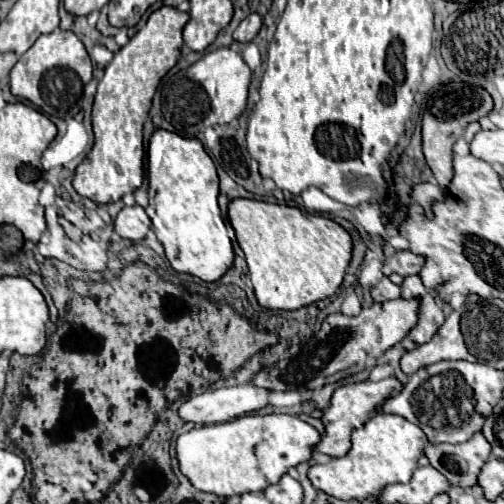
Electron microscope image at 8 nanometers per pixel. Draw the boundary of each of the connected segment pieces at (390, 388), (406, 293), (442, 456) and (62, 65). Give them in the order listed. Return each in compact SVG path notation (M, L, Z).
M385 378L379 382L357 382L357 384L347 384L341 386L333 392L331 398L331 406L329 412L323 414L323 426L325 426L325 436L321 438L319 444L313 446L313 452L321 452L327 456L345 456L351 448L351 432L355 428L361 428L375 412L377 408L391 398L393 394L397 394L401 390L401 382L397 378Z
M407 276L401 284L401 298L405 300L411 300L411 298L423 298L427 296L429 290L423 286L421 278L419 276Z
M481 432L461 444L429 444L425 446L429 464L437 468L451 486L469 488L477 484L477 476L491 454L491 444Z
M53 30L51 34L43 34L37 38L37 42L19 58L19 62L13 66L11 70L11 94L15 98L23 98L29 100L33 106L39 106L39 110L45 116L53 116L53 118L65 118L65 114L71 110L71 106L75 106L79 102L79 98L83 96L83 88L85 84L89 84L91 80L91 60L87 56L87 50L83 46L83 42L71 32L71 30Z

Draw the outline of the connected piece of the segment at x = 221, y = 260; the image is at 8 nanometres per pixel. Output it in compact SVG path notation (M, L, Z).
M155 130L147 148L147 178L149 204L145 210L173 270L197 276L205 282L219 280L233 266L233 246L217 204L219 178L215 172L215 164L203 150L203 144L197 138L181 138L167 130Z

